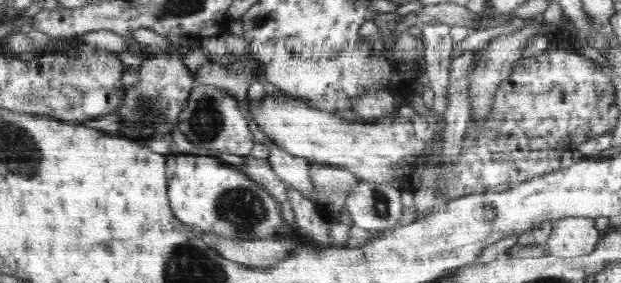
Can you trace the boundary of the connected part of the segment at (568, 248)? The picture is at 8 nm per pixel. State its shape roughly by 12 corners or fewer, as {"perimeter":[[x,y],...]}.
{"perimeter":[[589,217],[551,220],[555,257],[589,255],[602,237]]}

